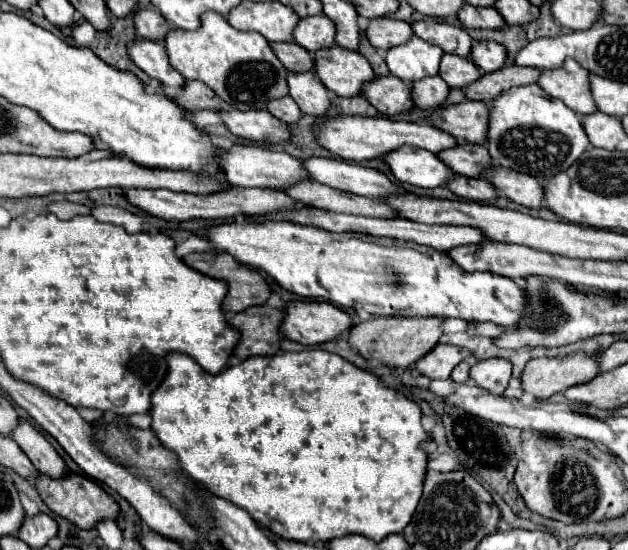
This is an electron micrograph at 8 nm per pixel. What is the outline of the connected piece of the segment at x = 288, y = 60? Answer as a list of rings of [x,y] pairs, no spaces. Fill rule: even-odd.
[[[271,43],[273,53],[277,55],[277,59],[285,65],[285,69],[295,71],[295,73],[303,73],[303,71],[313,71],[313,57],[309,55],[307,49],[303,49],[297,43]]]

